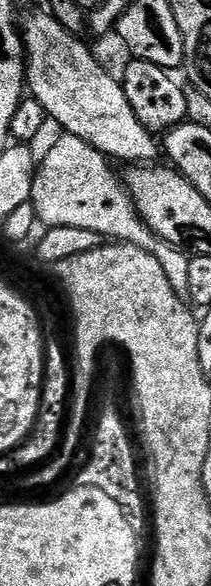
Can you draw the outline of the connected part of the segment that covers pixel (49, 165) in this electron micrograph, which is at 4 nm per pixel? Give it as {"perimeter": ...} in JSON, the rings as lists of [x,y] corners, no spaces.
{"perimeter":[[[65,133],[59,134],[59,136],[59,139],[47,149],[46,156],[43,159],[41,156],[34,173],[30,202],[34,205],[39,224],[45,225],[47,228],[92,229],[92,233],[101,235],[107,240],[131,243],[148,253],[152,253],[152,257],[156,257],[156,261],[160,261],[160,266],[164,269],[164,274],[168,276],[168,282],[172,285],[172,289],[176,289],[176,293],[180,298],[189,300],[188,265],[190,264],[191,256],[182,248],[174,247],[156,233],[152,233],[152,229],[148,229],[145,221],[138,216],[138,211],[134,207],[134,199],[130,196],[125,182],[120,178],[120,175],[117,175],[110,168],[112,163],[107,156],[99,153],[92,145],[80,141],[80,137]]]}

